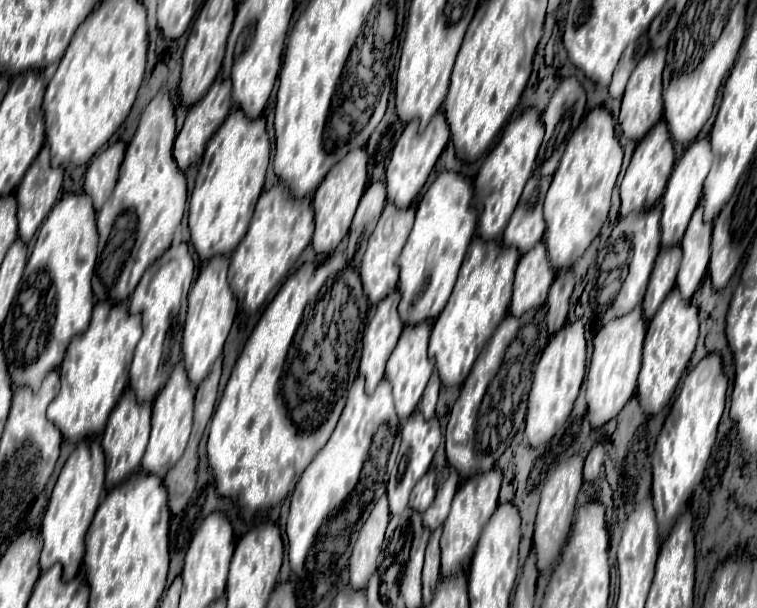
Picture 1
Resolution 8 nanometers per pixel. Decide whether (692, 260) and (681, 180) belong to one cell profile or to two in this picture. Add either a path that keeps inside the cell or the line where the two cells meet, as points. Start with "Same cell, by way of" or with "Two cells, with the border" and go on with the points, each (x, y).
Two cells, with the border (680, 244), (695, 209), (701, 204)

